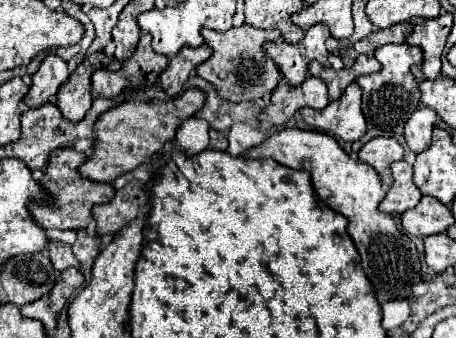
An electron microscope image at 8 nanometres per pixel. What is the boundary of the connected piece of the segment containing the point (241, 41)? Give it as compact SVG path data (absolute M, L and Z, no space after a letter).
M242 24L238 28L230 28L226 32L216 32L216 30L202 30L202 36L206 44L214 50L212 56L198 66L198 76L210 82L218 96L230 102L244 102L244 100L254 100L262 98L274 92L274 88L282 80L282 72L274 64L274 60L266 54L264 42L270 38L278 38L280 34L276 30L260 30L250 24Z

